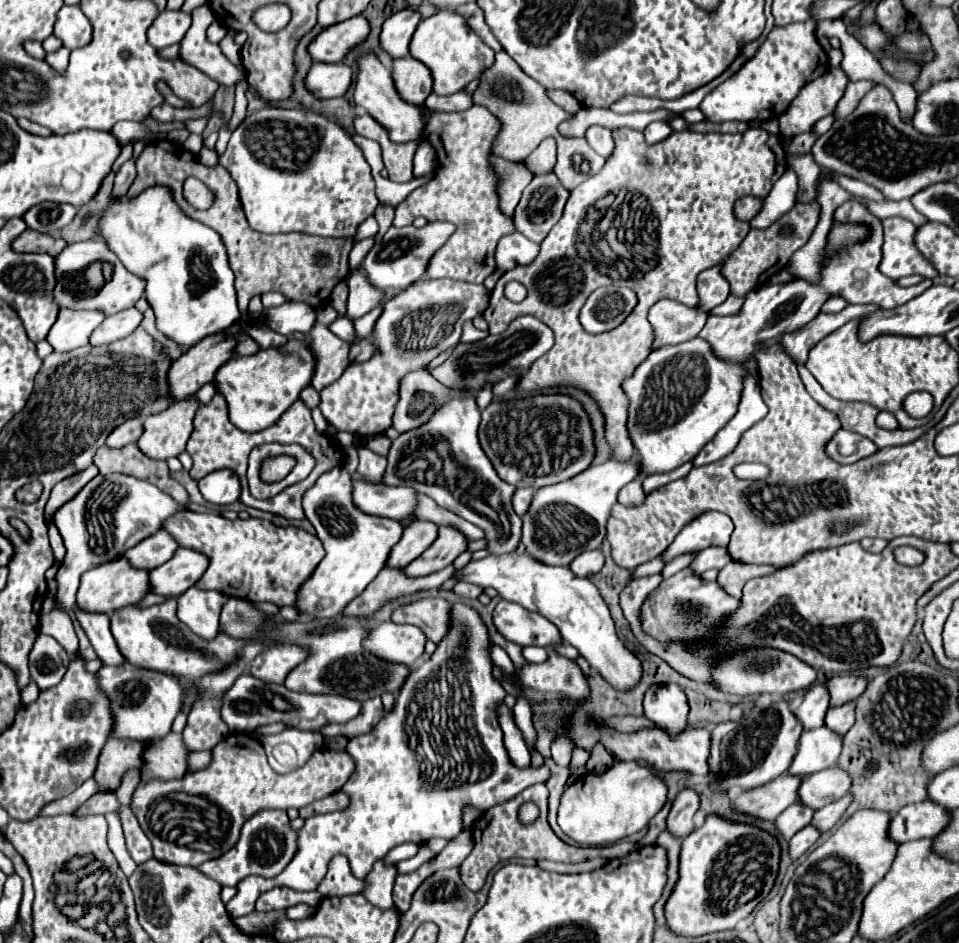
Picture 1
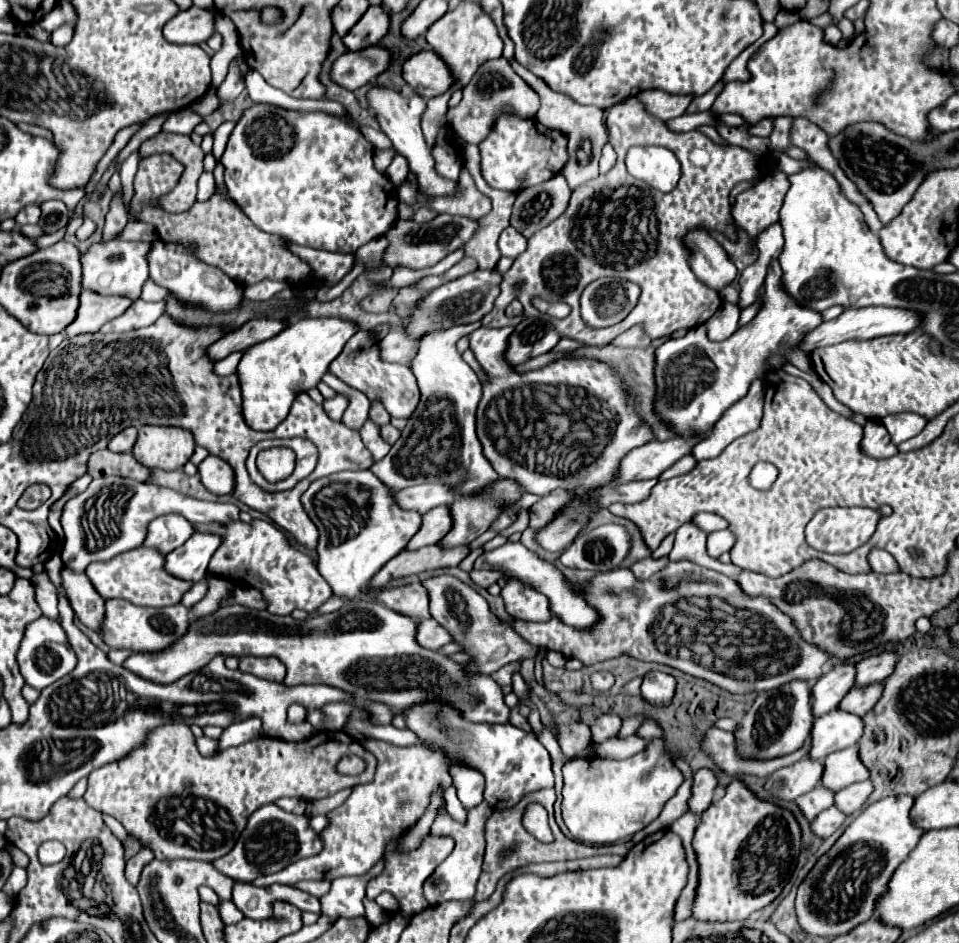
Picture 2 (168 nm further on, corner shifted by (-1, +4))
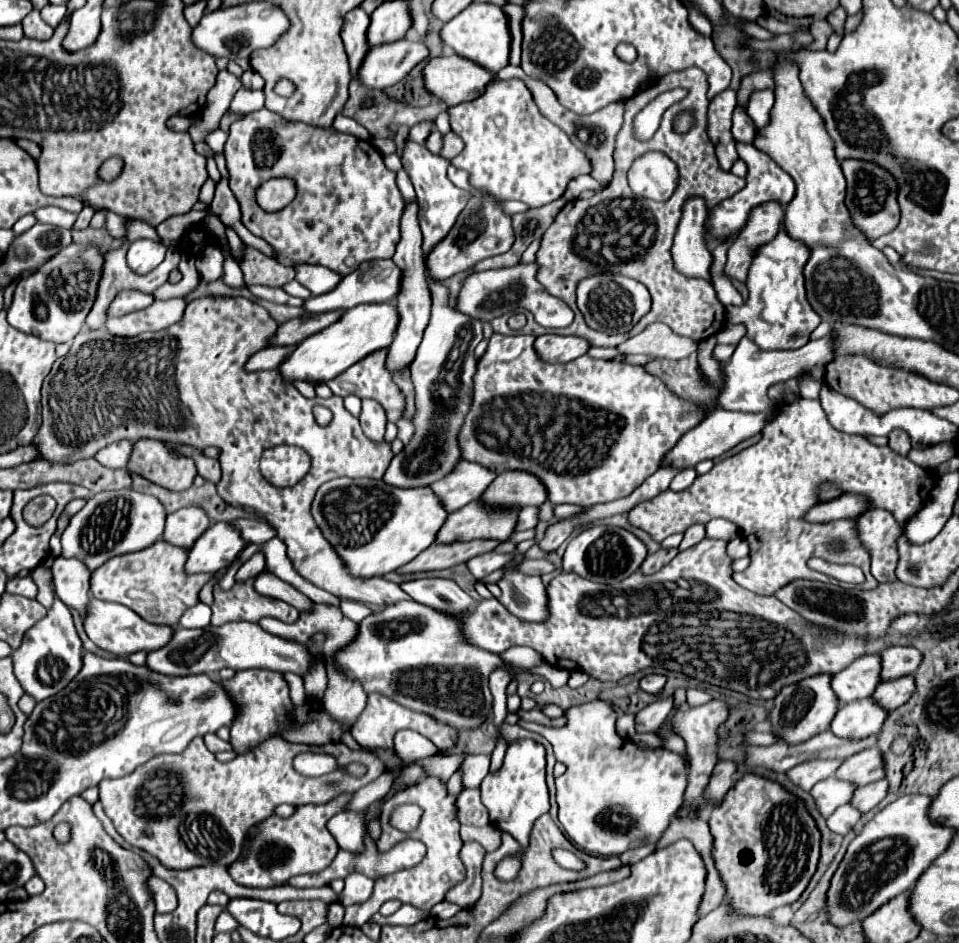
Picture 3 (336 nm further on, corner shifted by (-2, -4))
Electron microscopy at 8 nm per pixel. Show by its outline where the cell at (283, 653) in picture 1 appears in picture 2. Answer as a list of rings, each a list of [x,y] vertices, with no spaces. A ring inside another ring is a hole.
[[[252,655],[242,657],[240,671],[254,673],[258,677],[274,679],[274,681],[284,681],[284,675],[286,675],[286,667],[276,657],[252,657]]]

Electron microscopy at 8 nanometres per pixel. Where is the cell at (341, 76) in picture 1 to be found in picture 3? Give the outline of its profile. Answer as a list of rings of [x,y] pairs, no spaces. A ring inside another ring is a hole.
[[[399,39],[371,47],[359,69],[359,81],[369,89],[387,89],[405,79],[409,71],[427,57],[429,49],[423,41]]]

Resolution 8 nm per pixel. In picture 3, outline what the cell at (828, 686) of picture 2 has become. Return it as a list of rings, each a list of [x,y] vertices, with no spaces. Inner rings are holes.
[[[863,655],[855,659],[849,667],[833,675],[831,687],[841,703],[863,699],[873,695],[881,681],[881,655]]]

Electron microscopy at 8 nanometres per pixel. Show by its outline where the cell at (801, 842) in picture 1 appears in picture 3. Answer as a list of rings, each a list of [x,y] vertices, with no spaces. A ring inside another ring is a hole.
[[[845,803],[827,819],[827,825],[833,833],[847,835],[859,819],[861,819],[861,811],[857,807],[851,807],[851,803]]]

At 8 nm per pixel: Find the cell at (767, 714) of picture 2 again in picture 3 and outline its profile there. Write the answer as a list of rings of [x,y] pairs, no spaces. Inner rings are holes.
[[[813,675],[803,679],[801,683],[787,685],[781,689],[781,693],[775,697],[775,707],[769,713],[769,721],[773,725],[773,731],[785,741],[785,743],[801,743],[807,741],[823,731],[829,729],[835,713],[839,711],[839,699],[835,691],[831,689],[831,675]]]

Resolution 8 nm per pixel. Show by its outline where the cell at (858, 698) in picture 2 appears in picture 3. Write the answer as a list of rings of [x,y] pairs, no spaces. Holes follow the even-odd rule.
[[[905,675],[905,677],[897,677],[897,679],[885,679],[879,683],[879,687],[875,689],[875,699],[879,699],[879,703],[883,703],[883,707],[891,707],[897,709],[903,703],[909,701],[909,697],[915,691],[915,677],[913,675]]]

